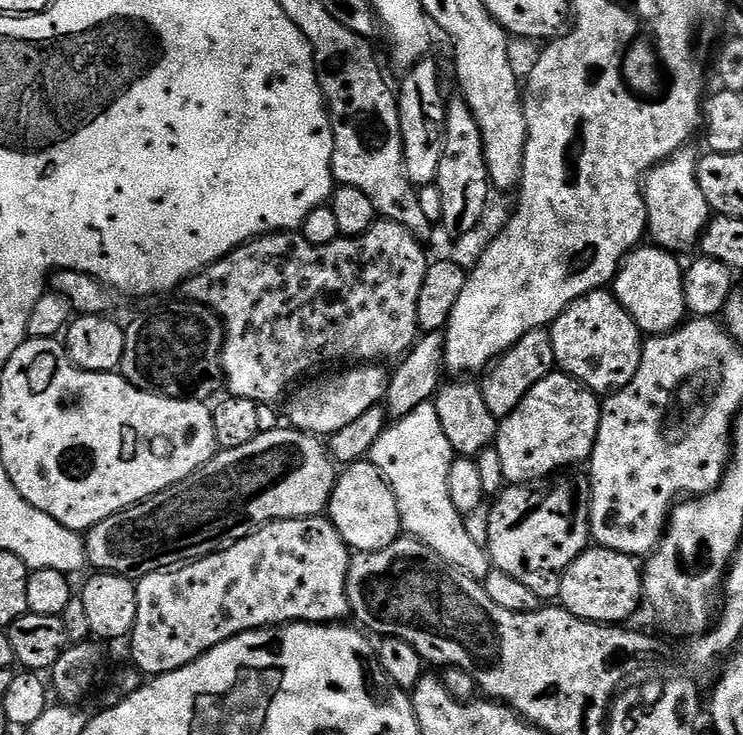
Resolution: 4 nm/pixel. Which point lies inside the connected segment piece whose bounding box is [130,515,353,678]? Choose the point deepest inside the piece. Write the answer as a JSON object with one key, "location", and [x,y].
{"location":[183,612]}

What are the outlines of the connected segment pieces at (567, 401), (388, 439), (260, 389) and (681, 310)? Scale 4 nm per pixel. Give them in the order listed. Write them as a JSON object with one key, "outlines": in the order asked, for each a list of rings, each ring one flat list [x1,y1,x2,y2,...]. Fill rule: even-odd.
{"outlines":[[[559,370,542,378,514,411,499,421,500,433,495,433,494,447,505,481,512,486,532,486,543,481,543,476,556,474,551,472,559,468,591,461,601,403,597,393]],[[429,402,418,406,418,410,391,423,381,433,378,442,374,442,374,446,368,451,367,459,372,461,372,465,382,473,385,482,392,488,394,498,398,502,401,529,411,539,427,546,445,564,471,576,473,580,484,581,490,571,490,557,481,545,480,548,476,545,475,538,468,533,468,528,464,525,467,524,465,517,452,508,448,489,448,469,454,459,454,453,446,434,442,434,442,424,438,422,435,403]],[[385,219,373,224,369,232,365,232,362,236,341,238,333,244,318,248,310,242,306,242,303,235,277,232,261,236,255,240,249,240,241,248,236,248,230,254,223,256,217,264,212,264,203,272,190,277,182,285,182,292,188,295,185,297,189,301,211,308,220,317,220,323,224,329,222,380,223,383,224,380,228,383,227,395,238,400,253,400,257,406,265,406,264,404,274,403,284,391,287,393,293,386,299,385,301,383,299,380,307,372,314,371,319,364,340,364,343,360,352,360,348,362,380,362,380,359,392,360,391,362,399,361,418,339,416,326,418,294,422,290,425,278,428,276,430,263,430,257,424,253,424,248,420,244,423,243,413,236,407,228,395,224,392,220]],[[655,246,632,249,624,257,614,281,614,295,618,303,630,314,641,333,664,336,685,323,688,307,684,297,685,269,675,255]]]}

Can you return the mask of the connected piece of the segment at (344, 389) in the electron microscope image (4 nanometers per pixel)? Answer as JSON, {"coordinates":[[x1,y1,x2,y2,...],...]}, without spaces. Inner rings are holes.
{"coordinates":[[380,366,349,368,352,368,349,372,344,372,325,384,312,384,309,388,296,390,301,392,291,393,293,396,288,404,288,420,295,431,306,432,317,438,330,438,338,430,350,426,356,418,362,418,366,410,377,407,383,401,384,393,388,391,387,371,383,372]]}

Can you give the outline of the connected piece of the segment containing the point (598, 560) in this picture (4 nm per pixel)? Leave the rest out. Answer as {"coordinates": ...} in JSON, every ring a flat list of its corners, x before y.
{"coordinates":[[589,546,564,571,559,603,570,614,591,624,623,625,642,608,644,578,637,557,627,556,599,546]]}

